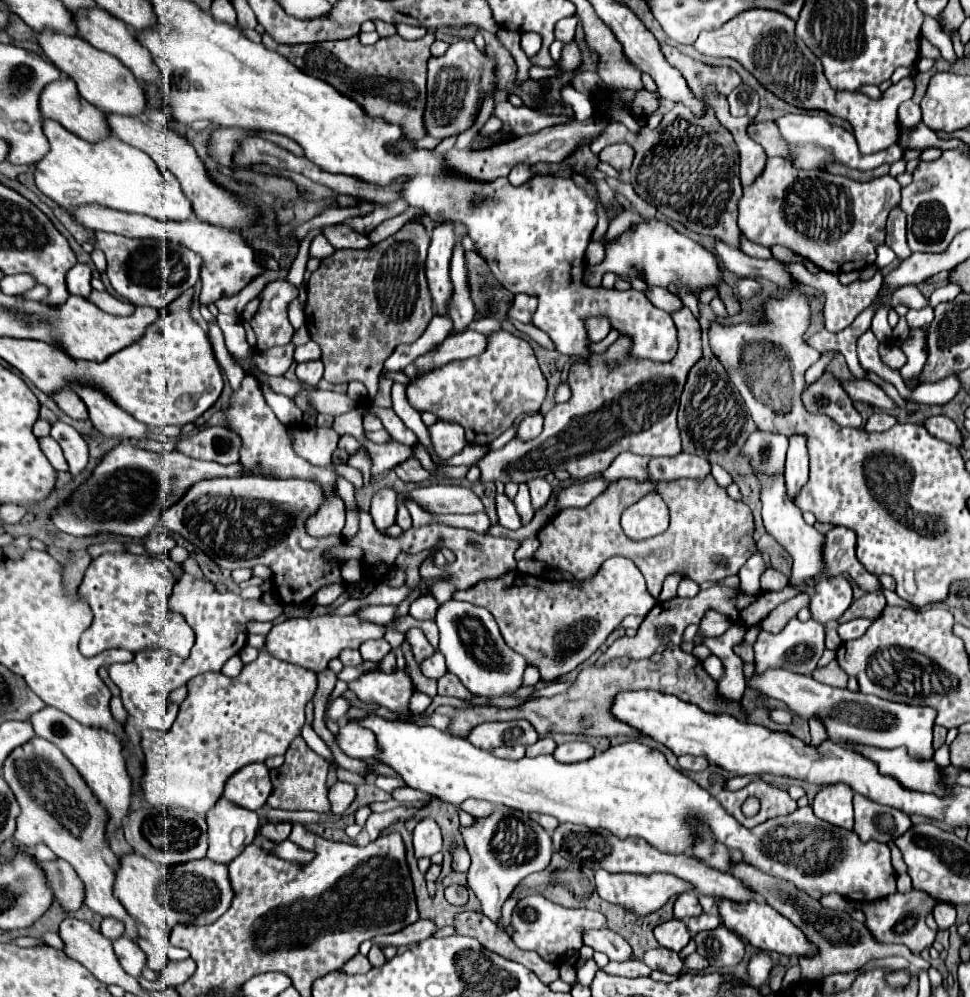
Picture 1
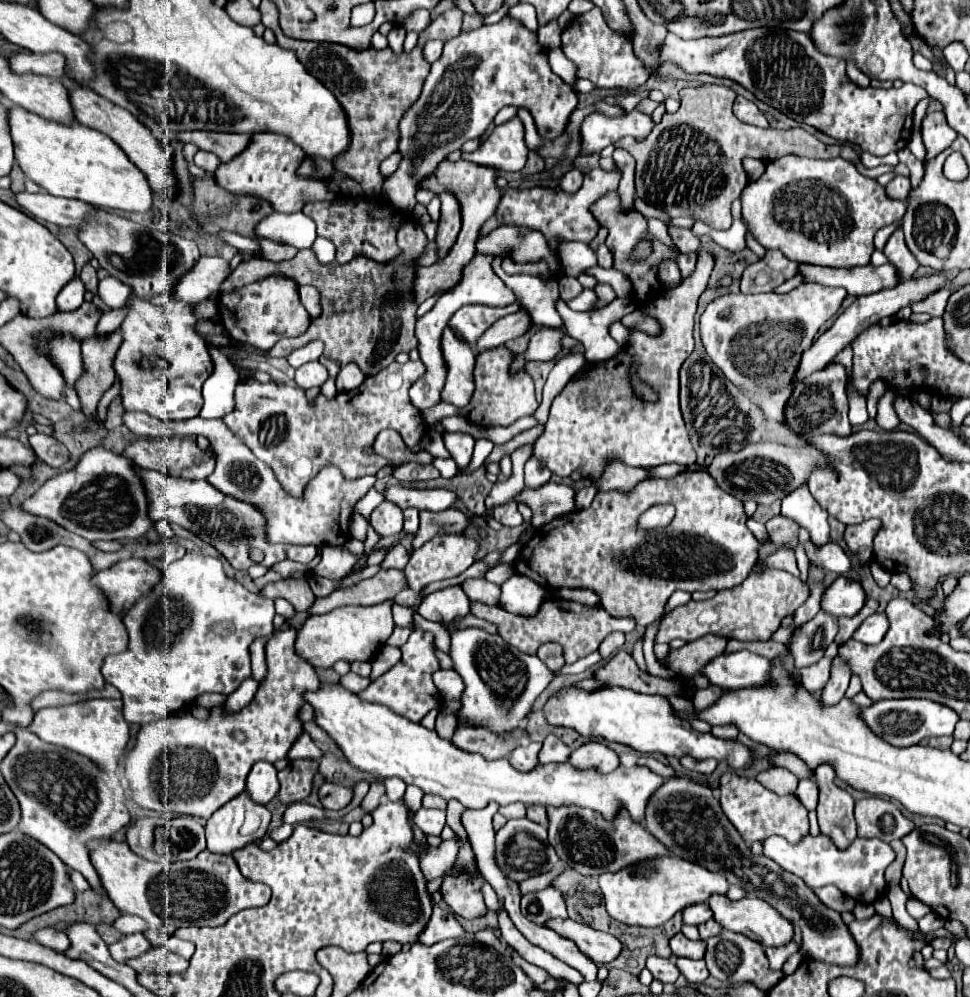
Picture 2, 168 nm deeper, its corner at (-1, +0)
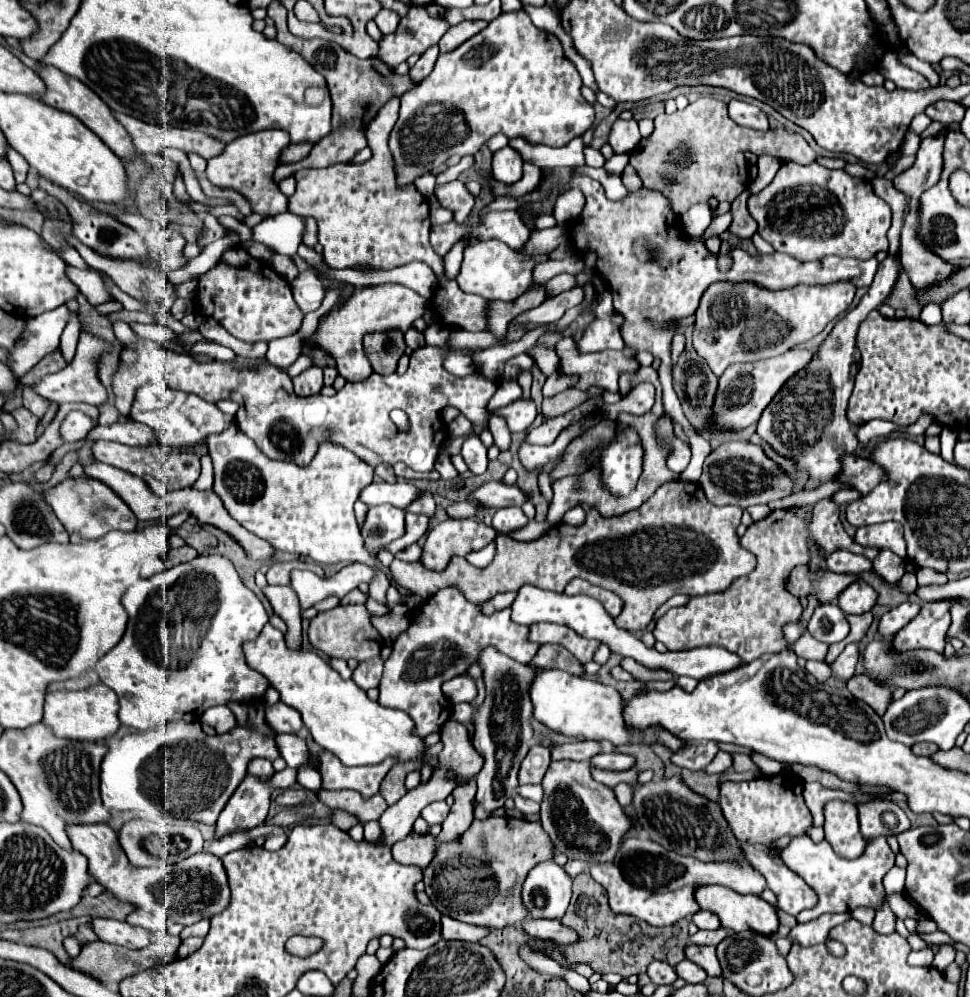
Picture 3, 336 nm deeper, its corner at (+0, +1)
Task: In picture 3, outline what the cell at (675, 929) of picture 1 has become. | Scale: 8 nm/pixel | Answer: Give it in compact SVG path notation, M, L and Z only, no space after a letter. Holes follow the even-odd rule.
M687 946L685 954L691 962L699 964L709 976L721 978L721 964L717 960L717 954L715 954L713 946Z

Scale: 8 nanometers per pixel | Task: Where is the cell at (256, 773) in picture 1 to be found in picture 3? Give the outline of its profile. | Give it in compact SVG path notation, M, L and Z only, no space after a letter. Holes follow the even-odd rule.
M253 758L249 762L249 772L255 774L255 776L261 776L261 778L269 778L273 776L273 766L271 766L271 760L265 760L265 758Z

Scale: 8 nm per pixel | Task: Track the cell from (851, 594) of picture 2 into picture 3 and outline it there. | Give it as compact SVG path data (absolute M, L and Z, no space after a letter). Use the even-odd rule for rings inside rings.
M859 580L841 592L837 602L845 614L865 614L877 604L877 592L867 582Z

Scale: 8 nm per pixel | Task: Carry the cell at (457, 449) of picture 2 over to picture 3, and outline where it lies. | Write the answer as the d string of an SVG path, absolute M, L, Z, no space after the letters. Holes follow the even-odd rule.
M467 438L461 450L461 456L465 458L469 470L473 474L483 474L487 470L487 448L479 438Z

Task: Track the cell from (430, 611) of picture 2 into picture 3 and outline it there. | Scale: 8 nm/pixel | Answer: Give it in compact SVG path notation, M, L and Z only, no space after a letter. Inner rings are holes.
M517 592L497 594L497 596L493 596L487 604L483 604L481 608L483 608L485 614L491 614L491 612L497 612L497 610L501 610L501 608L505 608L505 606L511 606L511 604L513 604L513 602L511 602L513 598L517 598Z

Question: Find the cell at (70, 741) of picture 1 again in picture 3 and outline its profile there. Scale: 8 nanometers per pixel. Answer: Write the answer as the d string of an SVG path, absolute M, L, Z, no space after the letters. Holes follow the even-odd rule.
M103 682L93 684L85 690L57 690L49 692L45 696L45 716L43 724L47 724L55 736L59 738L71 738L71 740L91 740L91 742L103 742L105 738L113 736L121 722L117 718L119 700L117 694L105 686Z

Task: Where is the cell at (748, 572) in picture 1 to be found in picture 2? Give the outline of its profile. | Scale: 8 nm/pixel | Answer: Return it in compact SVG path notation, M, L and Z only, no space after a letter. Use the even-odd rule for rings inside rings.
M788 549L776 551L776 553L772 553L770 557L762 559L762 563L756 563L756 565L754 565L752 573L758 573L760 569L772 569L772 567L774 567L774 569L784 569L784 571L788 571L788 573L792 573L792 575L800 575L800 573L798 573L798 567L796 567L794 551L788 551Z

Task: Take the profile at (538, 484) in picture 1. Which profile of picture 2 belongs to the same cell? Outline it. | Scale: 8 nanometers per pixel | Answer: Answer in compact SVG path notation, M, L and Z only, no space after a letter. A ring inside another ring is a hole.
M530 457L526 461L526 467L524 467L524 479L526 479L526 487L528 489L538 489L542 485L546 485L550 481L550 471L540 467L538 461L534 457Z

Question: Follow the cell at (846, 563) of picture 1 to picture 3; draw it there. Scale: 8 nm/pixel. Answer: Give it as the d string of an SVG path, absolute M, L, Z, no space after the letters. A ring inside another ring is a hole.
M881 522L873 526L861 526L857 528L855 540L861 546L875 546L875 548L889 548L897 556L905 560L905 538L903 528L897 522Z

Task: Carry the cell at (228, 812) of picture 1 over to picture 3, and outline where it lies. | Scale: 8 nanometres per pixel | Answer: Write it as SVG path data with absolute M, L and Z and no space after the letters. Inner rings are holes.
M293 768L275 772L267 782L259 780L259 776L247 774L237 792L233 792L229 804L225 806L225 812L221 812L217 820L217 838L235 830L249 830L263 824L269 812L273 790L291 788L295 780L297 770Z

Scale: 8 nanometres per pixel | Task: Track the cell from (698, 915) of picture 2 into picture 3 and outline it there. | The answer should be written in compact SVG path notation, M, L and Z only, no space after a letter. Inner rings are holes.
M699 910L699 912L693 916L693 922L695 922L701 930L717 930L717 928L721 928L721 920L719 920L713 912L707 912L707 910Z

